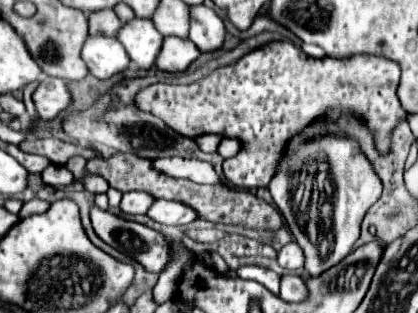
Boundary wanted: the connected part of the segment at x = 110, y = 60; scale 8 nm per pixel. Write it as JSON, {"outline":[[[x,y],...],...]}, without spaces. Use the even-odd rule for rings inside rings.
{"outline":[[[88,35],[82,47],[82,59],[88,71],[98,79],[110,79],[130,67],[124,47],[114,37]]]}

